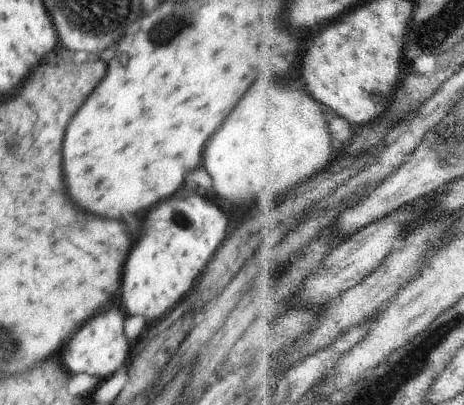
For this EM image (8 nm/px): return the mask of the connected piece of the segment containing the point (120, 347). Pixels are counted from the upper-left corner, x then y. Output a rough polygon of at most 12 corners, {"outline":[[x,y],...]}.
{"outline":[[123,314],[93,316],[67,344],[63,366],[100,382],[128,360]]}

